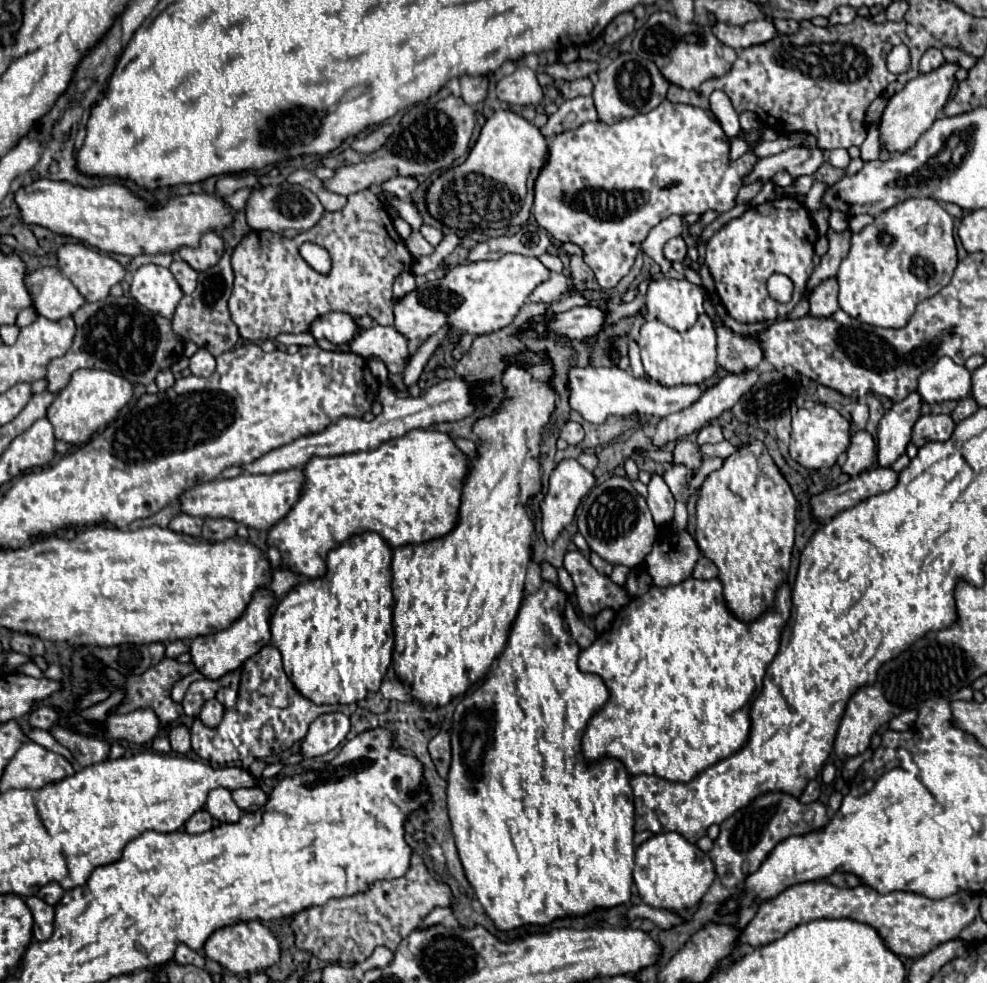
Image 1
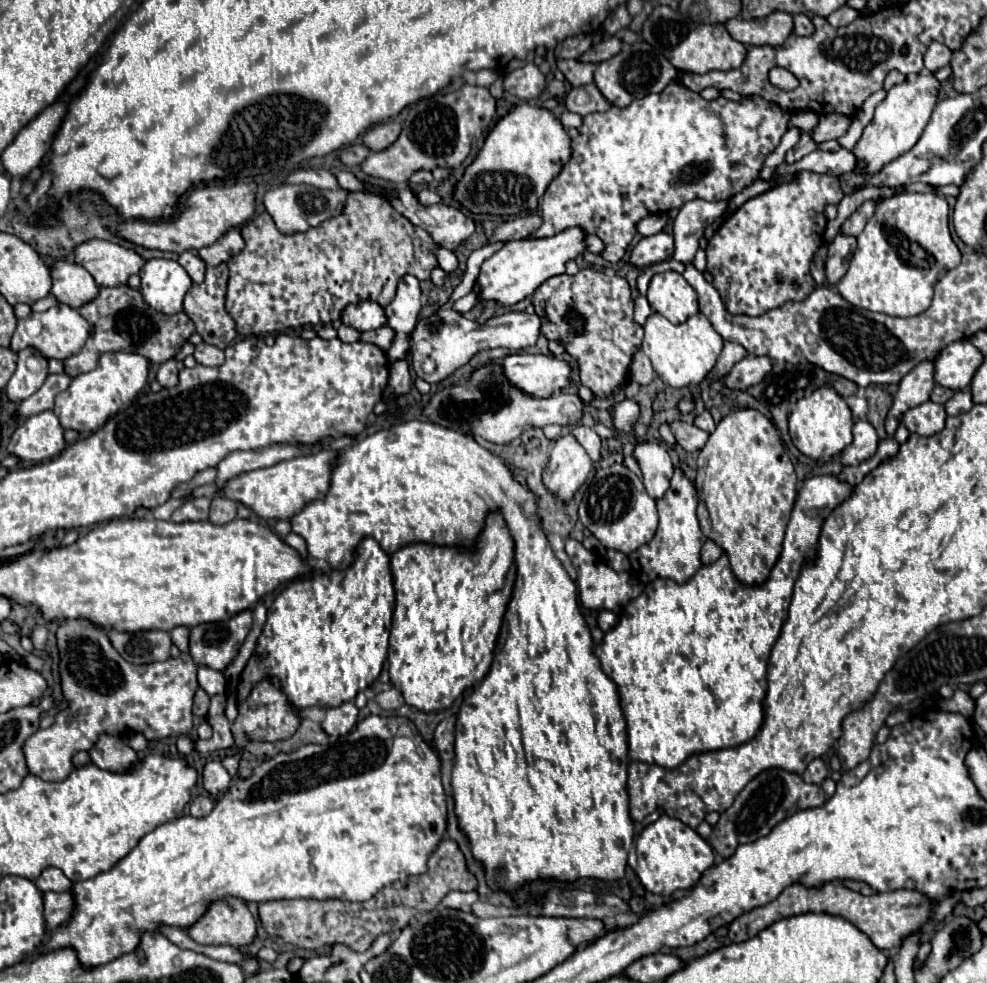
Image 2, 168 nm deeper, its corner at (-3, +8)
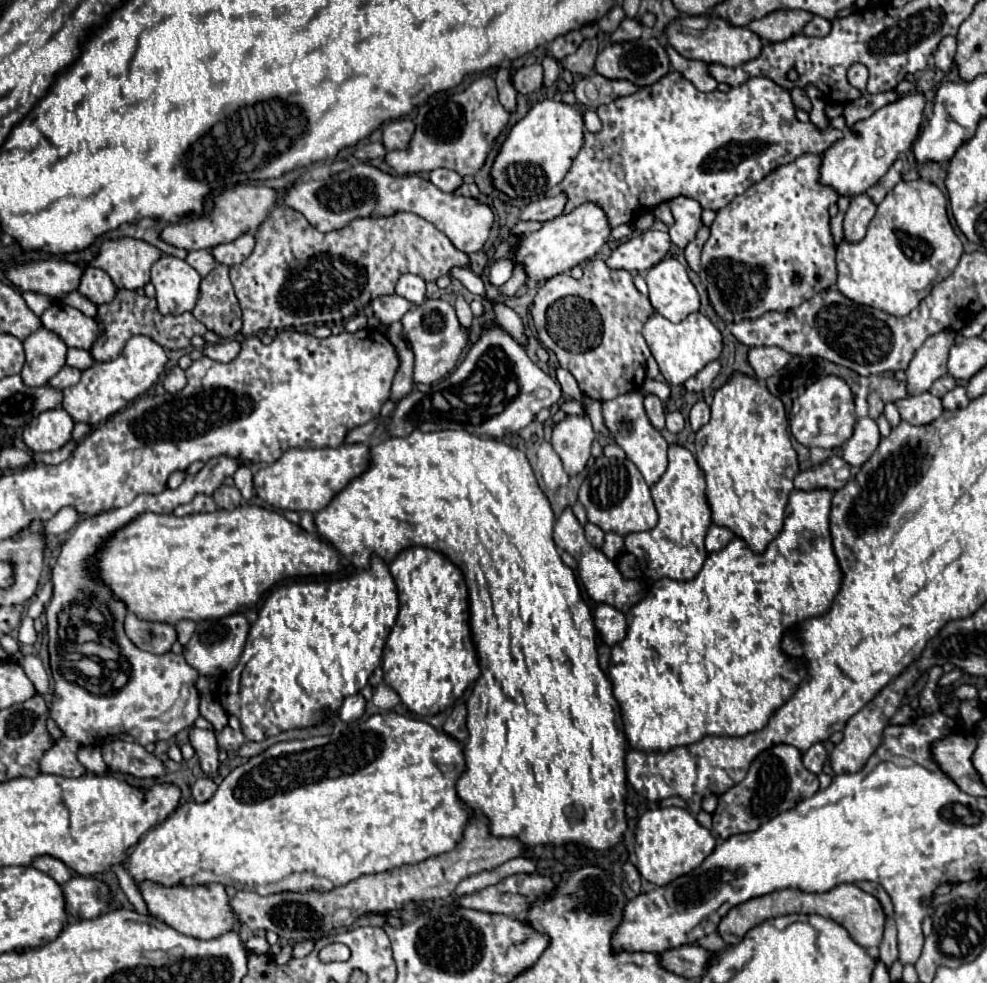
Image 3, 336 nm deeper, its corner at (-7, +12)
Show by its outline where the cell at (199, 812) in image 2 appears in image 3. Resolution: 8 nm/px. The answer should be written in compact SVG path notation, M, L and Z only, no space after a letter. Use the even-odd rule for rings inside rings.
M202 777L202 779L198 779L194 783L192 797L194 797L196 803L206 803L206 801L212 799L212 795L216 793L216 789L218 789L218 785L210 777Z

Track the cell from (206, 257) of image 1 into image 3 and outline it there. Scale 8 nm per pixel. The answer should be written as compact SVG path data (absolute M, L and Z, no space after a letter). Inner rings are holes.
M244 233L236 241L222 243L218 247L214 247L212 255L218 263L236 265L236 263L242 263L252 253L252 247L254 247L254 237L250 233Z

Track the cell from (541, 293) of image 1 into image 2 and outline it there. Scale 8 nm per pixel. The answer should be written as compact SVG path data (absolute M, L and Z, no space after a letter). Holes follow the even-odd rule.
M580 269L578 275L556 275L544 281L532 295L532 305L536 315L544 319L544 327L540 329L548 341L560 341L570 357L578 363L580 383L592 389L596 397L610 397L616 389L624 387L630 381L630 365L632 357L642 345L642 327L634 321L634 299L630 285L620 275L606 275L598 269Z

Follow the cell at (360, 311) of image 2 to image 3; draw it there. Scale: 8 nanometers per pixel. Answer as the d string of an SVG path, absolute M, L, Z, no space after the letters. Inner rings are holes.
M382 295L382 297L376 297L370 301L370 309L382 325L392 325L392 323L400 321L402 315L410 307L412 307L412 303L408 303L406 299L402 299L398 295Z

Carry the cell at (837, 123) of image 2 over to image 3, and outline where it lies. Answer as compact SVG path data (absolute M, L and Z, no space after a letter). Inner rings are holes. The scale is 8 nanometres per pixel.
M886 91L886 93L880 93L880 95L862 95L860 99L848 103L844 107L844 121L846 121L846 127L852 127L854 123L862 121L862 119L868 119L874 111L878 111L880 107L896 101L896 93L894 91Z

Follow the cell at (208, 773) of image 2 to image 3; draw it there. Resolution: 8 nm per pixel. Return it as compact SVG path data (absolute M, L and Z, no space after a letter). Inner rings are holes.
M192 727L190 729L190 743L196 749L196 755L200 757L200 767L204 771L204 775L216 779L218 769L220 769L220 761L218 761L218 745L216 745L214 731L204 731L204 729Z

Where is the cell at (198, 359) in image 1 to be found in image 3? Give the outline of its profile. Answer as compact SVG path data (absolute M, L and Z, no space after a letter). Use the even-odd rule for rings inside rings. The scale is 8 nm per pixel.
M228 339L228 341L220 341L216 345L204 345L202 353L214 361L220 363L230 363L240 351L240 343L236 339Z

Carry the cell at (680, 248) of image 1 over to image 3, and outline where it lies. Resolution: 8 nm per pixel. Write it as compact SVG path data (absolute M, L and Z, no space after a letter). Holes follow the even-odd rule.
M644 231L626 243L620 243L618 249L606 259L606 265L612 269L626 271L646 271L660 263L670 251L670 235L664 231Z

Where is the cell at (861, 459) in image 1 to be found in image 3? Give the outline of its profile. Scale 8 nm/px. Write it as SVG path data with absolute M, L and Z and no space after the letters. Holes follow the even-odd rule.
M870 417L858 419L854 427L854 435L846 443L846 463L854 467L864 465L870 459L870 455L876 451L880 439L882 437L874 419Z

